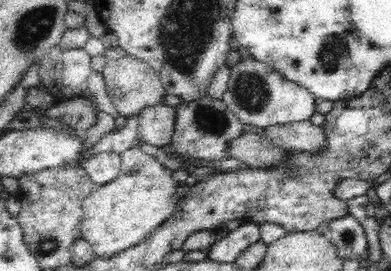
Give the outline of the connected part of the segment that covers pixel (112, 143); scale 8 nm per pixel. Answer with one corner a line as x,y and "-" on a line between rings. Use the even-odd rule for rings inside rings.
136,115
126,116
126,124
120,130
114,130
104,135
97,143
85,152
80,158
80,163
64,165
64,167
83,167
84,161
98,153
110,152
122,155
127,150
135,148
135,140
138,140
139,118

